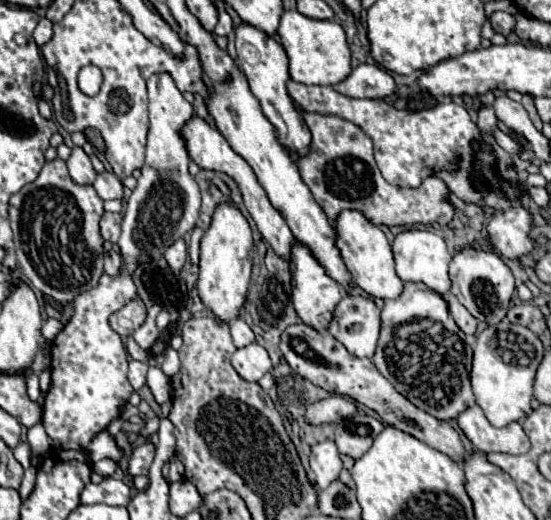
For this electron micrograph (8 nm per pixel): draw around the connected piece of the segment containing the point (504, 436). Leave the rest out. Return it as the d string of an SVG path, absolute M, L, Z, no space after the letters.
M473 405L459 413L457 423L465 437L479 449L479 451L497 451L507 455L523 455L529 451L531 443L525 435L523 427L519 423L509 423L507 427L493 427L487 417L483 415L483 409L479 405Z

